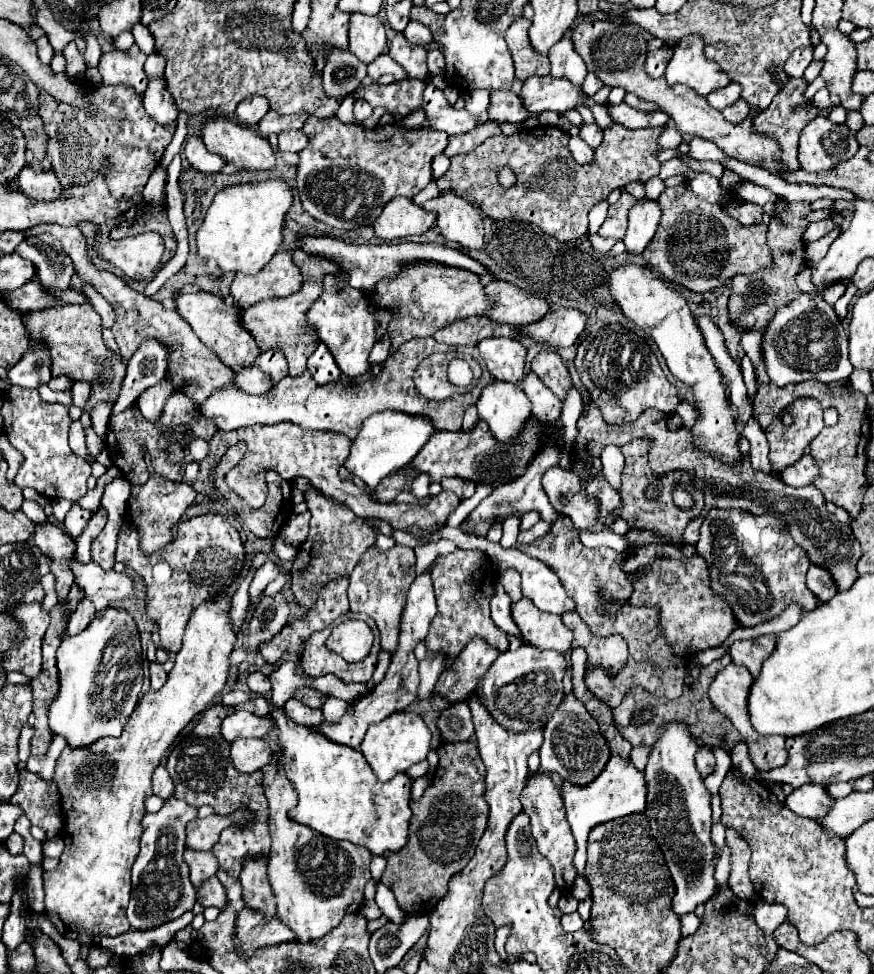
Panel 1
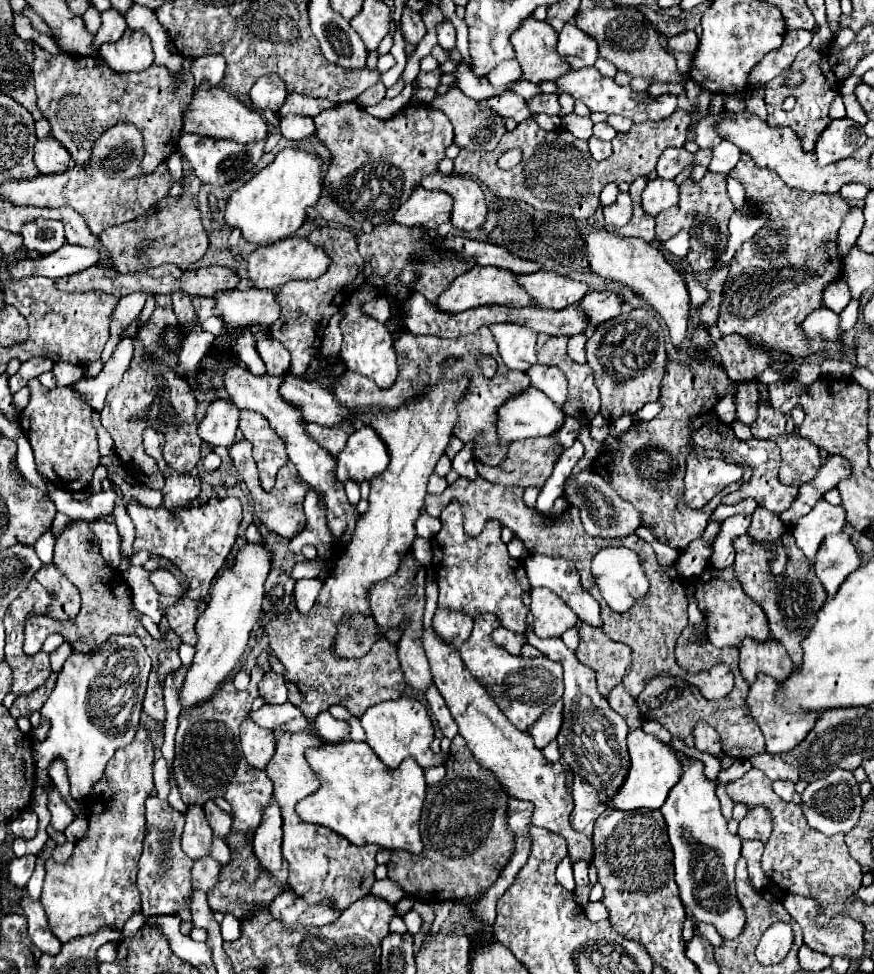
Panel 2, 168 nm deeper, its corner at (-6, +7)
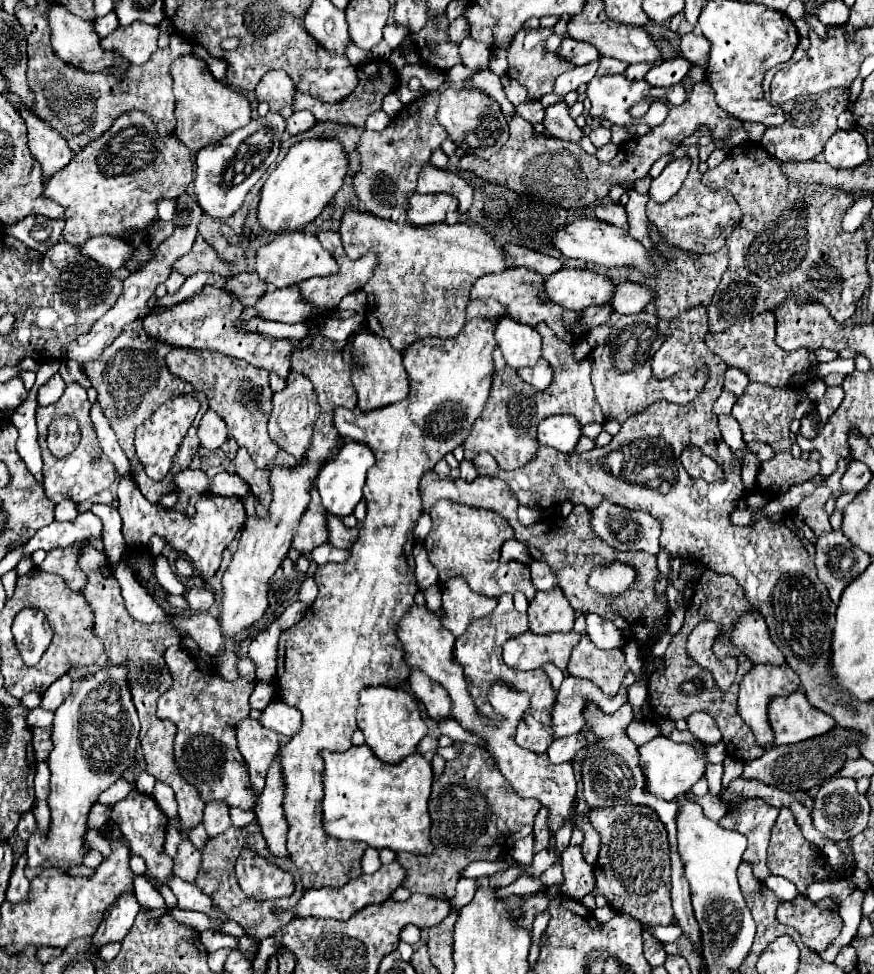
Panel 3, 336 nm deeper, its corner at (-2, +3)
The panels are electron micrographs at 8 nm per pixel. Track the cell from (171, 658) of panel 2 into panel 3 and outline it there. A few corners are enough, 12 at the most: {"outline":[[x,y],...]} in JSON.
{"outline":[[181,645],[157,717],[203,801],[253,809],[235,725],[249,717],[251,659],[225,681]]}

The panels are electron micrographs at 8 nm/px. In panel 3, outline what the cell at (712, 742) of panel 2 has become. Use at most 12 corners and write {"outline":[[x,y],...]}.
{"outline":[[705,711],[687,717],[701,743],[721,741],[721,731]]}

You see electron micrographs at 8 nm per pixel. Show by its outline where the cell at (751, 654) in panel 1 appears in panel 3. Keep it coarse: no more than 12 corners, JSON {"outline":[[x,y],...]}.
{"outline":[[755,665],[739,685],[737,711],[757,745],[771,747],[769,703],[801,681],[789,665]]}

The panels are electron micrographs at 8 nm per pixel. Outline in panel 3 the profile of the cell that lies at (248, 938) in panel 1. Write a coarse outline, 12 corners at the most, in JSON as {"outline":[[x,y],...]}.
{"outline":[[399,861],[339,889],[307,889],[297,917],[345,921],[381,905],[407,875]]}

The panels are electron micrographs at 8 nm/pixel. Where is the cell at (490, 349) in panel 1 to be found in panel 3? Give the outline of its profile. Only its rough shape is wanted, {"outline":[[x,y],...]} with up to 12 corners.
{"outline":[[511,317],[497,321],[495,339],[509,367],[541,357],[535,327]]}

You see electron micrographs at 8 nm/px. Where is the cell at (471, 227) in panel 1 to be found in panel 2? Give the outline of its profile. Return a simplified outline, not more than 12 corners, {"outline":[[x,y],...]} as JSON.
{"outline":[[431,173],[421,185],[453,197],[453,227],[477,231],[487,217],[479,183]]}

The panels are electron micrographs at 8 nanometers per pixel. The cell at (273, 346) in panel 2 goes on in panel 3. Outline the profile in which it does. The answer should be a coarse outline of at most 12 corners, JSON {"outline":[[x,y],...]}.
{"outline":[[207,283],[143,331],[287,377],[291,339],[241,329],[245,305]]}

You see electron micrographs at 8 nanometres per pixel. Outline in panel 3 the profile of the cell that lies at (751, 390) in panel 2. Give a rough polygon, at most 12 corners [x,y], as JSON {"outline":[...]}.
{"outline":[[737,367],[725,371],[725,391],[737,397],[749,385],[749,379]]}

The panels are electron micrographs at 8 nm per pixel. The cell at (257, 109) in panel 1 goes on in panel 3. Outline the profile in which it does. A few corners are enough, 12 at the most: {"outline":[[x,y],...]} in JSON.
{"outline":[[269,71],[255,95],[283,117],[293,115],[295,85],[283,71]]}

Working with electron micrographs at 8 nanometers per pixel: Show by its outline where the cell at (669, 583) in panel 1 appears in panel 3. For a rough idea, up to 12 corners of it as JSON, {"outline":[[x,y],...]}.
{"outline":[[759,613],[735,625],[731,641],[753,663],[785,665]]}

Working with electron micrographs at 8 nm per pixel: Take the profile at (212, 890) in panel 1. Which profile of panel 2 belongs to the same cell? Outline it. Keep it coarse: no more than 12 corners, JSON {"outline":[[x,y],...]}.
{"outline":[[213,857],[195,861],[193,887],[211,891],[219,883],[221,863]]}

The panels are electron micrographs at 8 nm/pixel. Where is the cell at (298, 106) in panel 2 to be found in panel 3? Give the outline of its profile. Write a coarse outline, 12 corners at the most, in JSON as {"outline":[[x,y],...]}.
{"outline":[[387,61],[357,67],[359,85],[339,103],[297,91],[293,109],[317,121],[363,127],[399,87]]}

